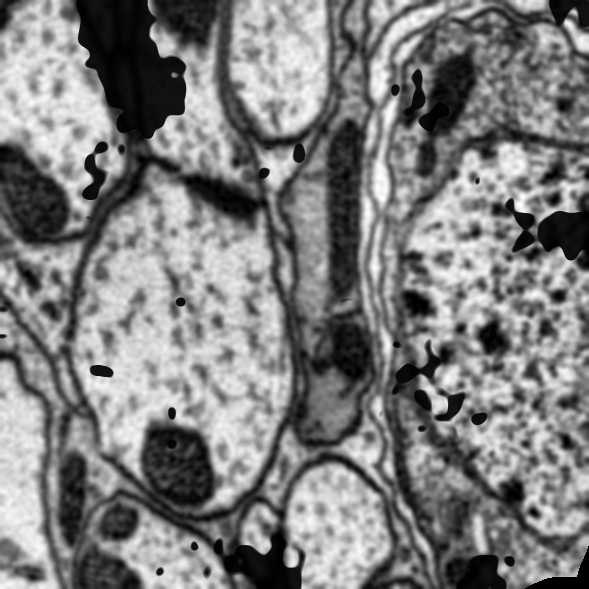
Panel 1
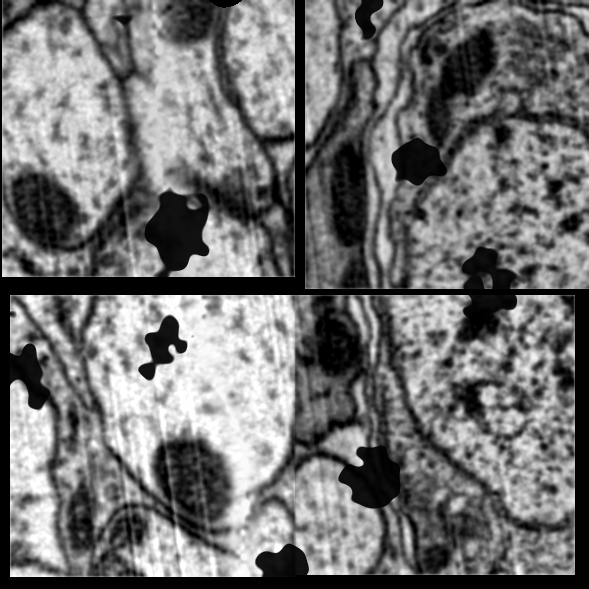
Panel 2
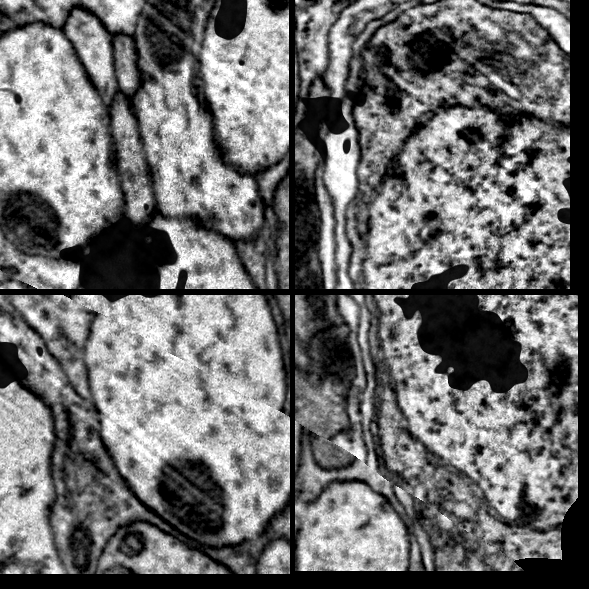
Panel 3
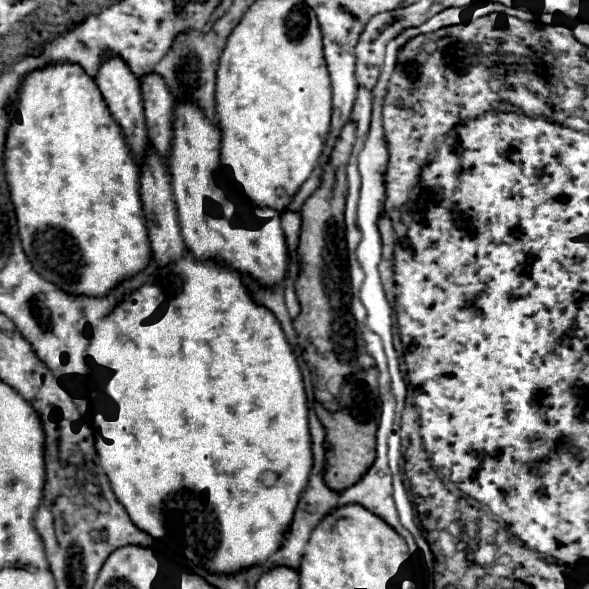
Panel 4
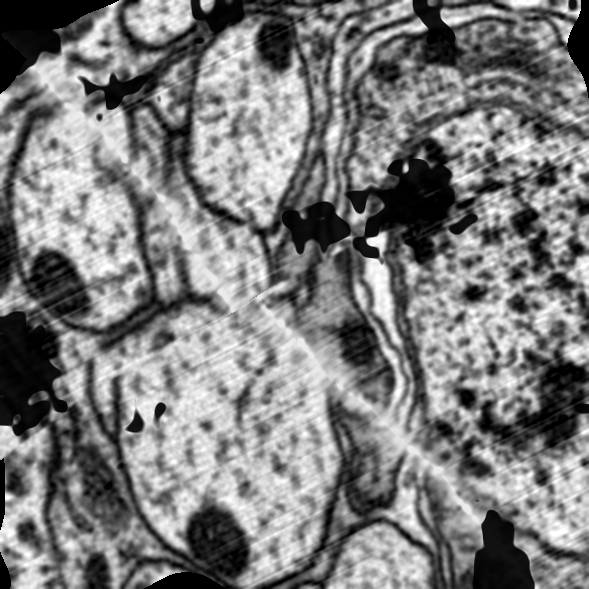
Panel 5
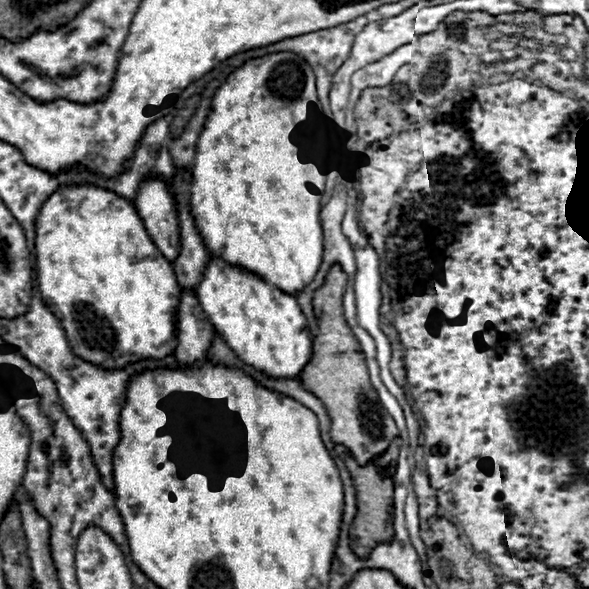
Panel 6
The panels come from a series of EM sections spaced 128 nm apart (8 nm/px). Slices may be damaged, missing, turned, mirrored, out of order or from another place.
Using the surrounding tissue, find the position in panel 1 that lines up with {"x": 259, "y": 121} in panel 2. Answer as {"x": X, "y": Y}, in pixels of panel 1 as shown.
{"x": 259, "y": 145}

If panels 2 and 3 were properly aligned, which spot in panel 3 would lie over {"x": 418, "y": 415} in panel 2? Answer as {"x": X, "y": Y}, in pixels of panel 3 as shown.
{"x": 409, "y": 408}

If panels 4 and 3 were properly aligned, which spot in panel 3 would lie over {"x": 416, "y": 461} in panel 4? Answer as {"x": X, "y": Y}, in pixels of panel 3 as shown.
{"x": 391, "y": 434}

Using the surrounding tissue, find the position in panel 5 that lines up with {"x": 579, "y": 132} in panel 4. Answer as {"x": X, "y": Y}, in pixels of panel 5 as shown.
{"x": 560, "y": 133}

